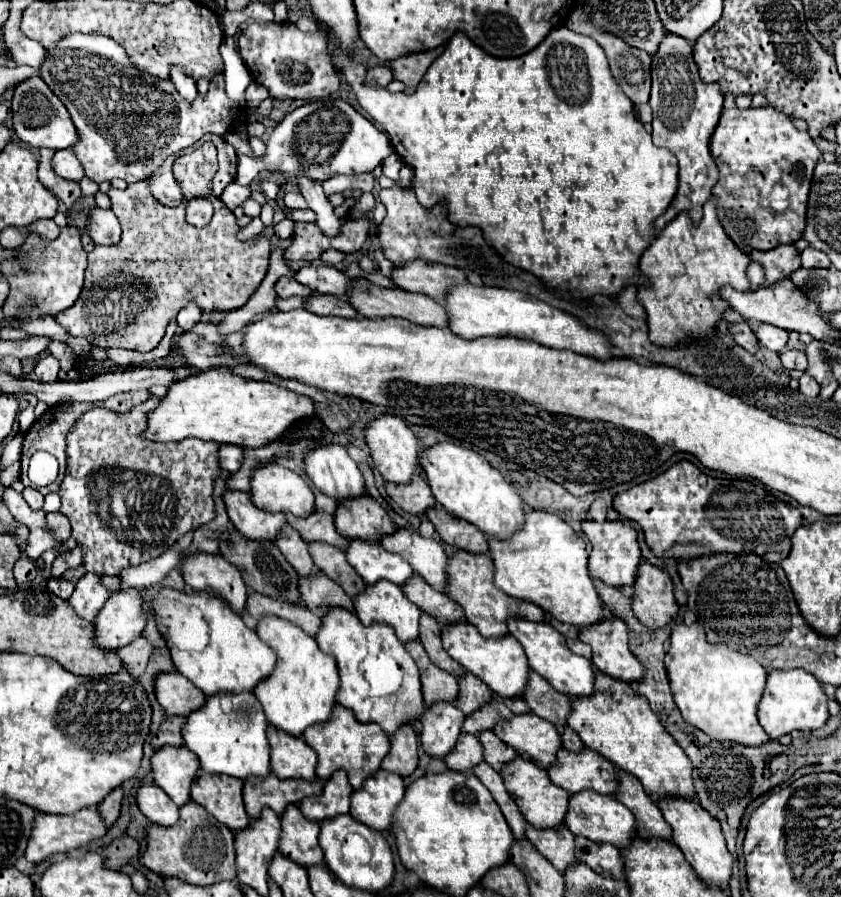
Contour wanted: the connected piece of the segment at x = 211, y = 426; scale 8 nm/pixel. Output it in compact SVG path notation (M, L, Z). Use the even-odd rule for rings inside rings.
M214 368L174 382L162 402L148 414L148 426L142 438L154 442L200 438L218 444L260 448L278 438L290 424L306 416L314 416L314 406L310 406L306 396L270 382L246 380L230 374L230 370Z

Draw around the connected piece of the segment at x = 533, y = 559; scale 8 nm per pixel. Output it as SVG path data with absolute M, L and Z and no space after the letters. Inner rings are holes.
M526 510L526 520L520 530L516 530L508 540L488 538L488 546L490 546L490 556L494 560L494 584L500 590L504 590L508 596L528 600L540 606L544 612L552 614L556 620L568 622L576 628L596 624L604 616L602 600L598 598L586 568L586 560L588 560L586 544L560 516L544 510Z

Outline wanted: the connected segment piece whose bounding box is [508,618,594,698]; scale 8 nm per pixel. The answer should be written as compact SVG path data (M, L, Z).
M510 618L508 632L522 644L522 648L528 656L530 668L536 670L542 678L546 678L558 692L568 694L572 698L592 694L594 670L592 670L590 660L570 652L570 648L566 646L566 638L556 628L552 628L548 622L530 622L530 620L522 620L522 618Z

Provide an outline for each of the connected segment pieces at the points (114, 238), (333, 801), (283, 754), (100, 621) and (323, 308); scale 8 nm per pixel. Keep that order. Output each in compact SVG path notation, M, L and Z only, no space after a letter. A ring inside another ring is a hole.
M92 208L90 214L90 238L94 244L100 246L112 246L120 242L120 222L112 210L102 210L102 208Z
M338 770L328 778L320 796L304 798L300 802L300 810L308 820L316 822L322 822L324 818L334 818L338 814L348 814L352 792L354 788L350 786L346 772Z
M268 726L266 734L270 742L270 768L278 778L316 778L316 754L304 738L282 734L274 726Z
M114 592L94 620L94 646L100 650L118 650L138 638L144 624L140 592Z
M312 294L310 298L306 298L304 308L318 314L318 316L342 316L342 318L356 318L358 316L348 300L342 300L336 296Z

